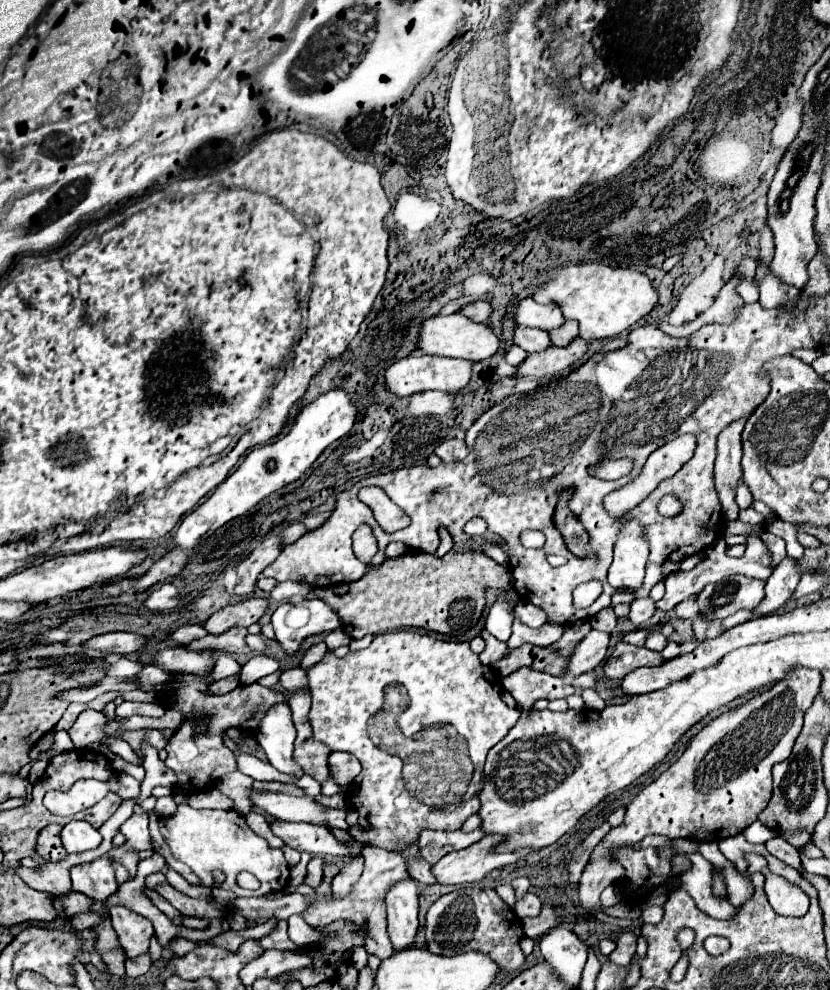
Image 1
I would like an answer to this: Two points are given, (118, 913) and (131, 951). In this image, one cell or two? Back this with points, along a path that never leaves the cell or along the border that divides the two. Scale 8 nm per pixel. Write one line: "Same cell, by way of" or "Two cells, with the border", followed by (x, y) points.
Same cell, by way of (123, 914), (138, 945)

